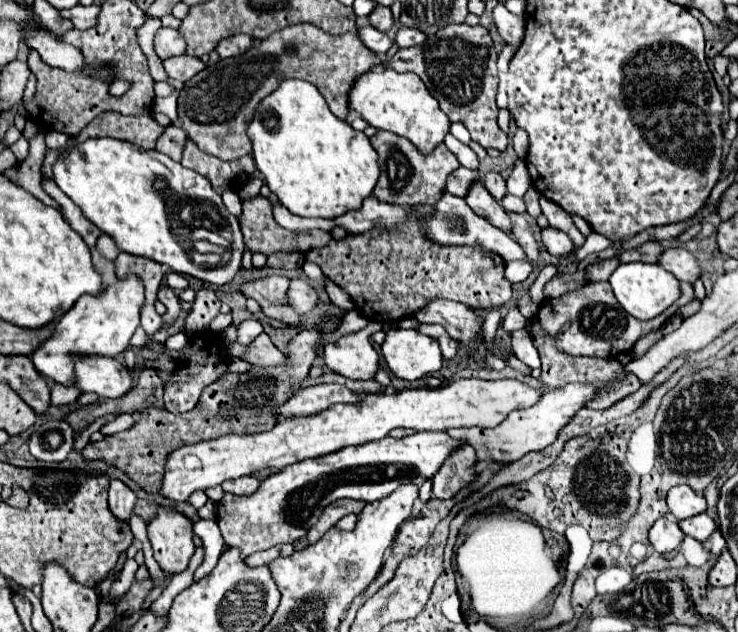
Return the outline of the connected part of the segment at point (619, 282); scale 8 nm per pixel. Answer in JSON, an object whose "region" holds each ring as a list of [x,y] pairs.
{"region":[[[640,262],[620,264],[610,276],[610,284],[622,308],[638,320],[652,320],[660,316],[666,308],[670,308],[680,298],[680,282],[676,280],[676,276],[666,272],[658,264],[640,264]]]}

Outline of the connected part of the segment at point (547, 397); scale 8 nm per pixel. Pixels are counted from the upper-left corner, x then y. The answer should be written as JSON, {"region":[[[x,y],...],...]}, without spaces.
{"region":[[[566,384],[564,388],[548,390],[542,396],[542,400],[532,408],[510,412],[508,418],[496,428],[450,428],[448,434],[464,438],[470,446],[474,446],[478,460],[494,460],[510,464],[520,460],[528,452],[544,450],[546,446],[550,446],[558,438],[558,432],[572,420],[572,416],[580,408],[588,406],[588,402],[594,400],[602,388],[606,388],[606,384]]]}

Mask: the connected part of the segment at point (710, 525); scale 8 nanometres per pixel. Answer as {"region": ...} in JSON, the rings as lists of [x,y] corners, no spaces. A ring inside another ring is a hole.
{"region":[[[696,514],[692,518],[682,520],[680,522],[680,528],[682,528],[684,534],[696,538],[698,542],[704,542],[704,540],[710,538],[710,534],[714,532],[716,524],[714,524],[714,520],[708,514]]]}

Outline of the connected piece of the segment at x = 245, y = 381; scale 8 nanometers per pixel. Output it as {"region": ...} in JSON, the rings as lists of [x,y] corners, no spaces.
{"region":[[[318,328],[302,330],[290,342],[290,354],[286,356],[288,362],[276,368],[254,368],[248,374],[228,374],[222,376],[216,384],[210,384],[202,396],[200,404],[192,412],[186,414],[170,414],[158,408],[146,408],[138,414],[132,428],[118,432],[114,436],[106,436],[102,442],[88,444],[82,452],[84,460],[102,460],[120,468],[130,480],[134,480],[142,490],[148,494],[156,494],[160,490],[160,480],[164,476],[164,464],[170,452],[186,444],[198,444],[204,440],[216,440],[226,434],[258,434],[270,430],[278,416],[274,410],[288,400],[294,392],[296,384],[302,384],[308,376],[312,362],[318,356],[318,342],[322,340],[324,332]]]}

